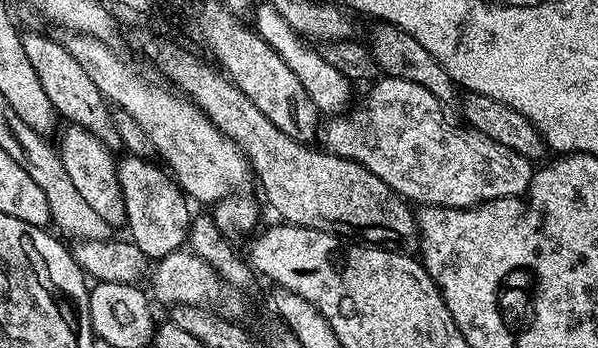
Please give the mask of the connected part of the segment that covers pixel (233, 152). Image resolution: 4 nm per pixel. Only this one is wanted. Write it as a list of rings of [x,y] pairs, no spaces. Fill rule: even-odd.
[[[71,34],[69,38],[65,40],[68,53],[76,57],[84,73],[88,73],[104,98],[115,108],[126,111],[128,117],[133,117],[136,125],[144,129],[144,133],[152,141],[157,158],[163,159],[161,162],[172,172],[175,183],[194,203],[196,201],[213,205],[219,199],[245,188],[242,186],[245,185],[246,178],[249,180],[252,175],[250,162],[231,139],[210,123],[210,119],[197,105],[181,94],[165,86],[157,87],[144,76],[137,75],[113,51],[115,48],[111,44],[82,34]]]

